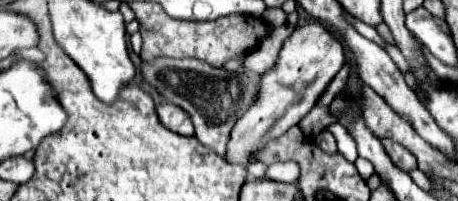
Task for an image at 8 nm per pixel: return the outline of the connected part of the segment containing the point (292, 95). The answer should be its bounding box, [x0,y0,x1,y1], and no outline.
[226,22,346,168]

